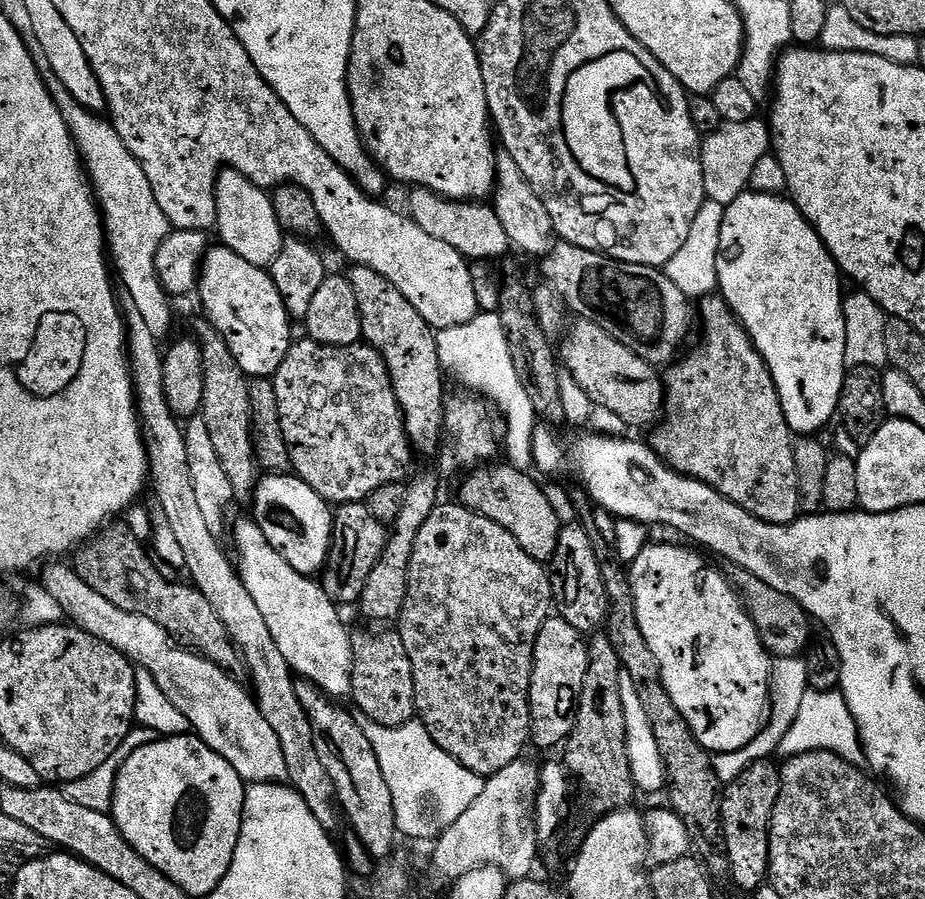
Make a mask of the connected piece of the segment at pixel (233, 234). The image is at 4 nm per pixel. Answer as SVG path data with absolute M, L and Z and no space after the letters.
M225 168L217 176L214 185L214 228L220 231L219 243L234 250L238 258L246 258L250 266L267 269L278 258L286 239L274 214L272 197L250 178L246 178L234 168Z

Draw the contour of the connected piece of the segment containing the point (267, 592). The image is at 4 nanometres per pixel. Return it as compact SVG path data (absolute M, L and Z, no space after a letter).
M247 519L238 521L234 526L232 524L230 528L232 540L236 543L234 560L238 565L240 580L245 584L251 597L254 598L259 613L265 618L267 629L273 634L274 641L278 644L279 653L282 654L282 658L286 658L286 662L297 677L317 684L328 697L351 697L353 687L351 682L352 639L350 631L348 632L347 626L344 625L343 618L340 617L341 609L313 577L303 576L298 570L294 570L294 566L290 566L290 562L286 562L286 558L282 558L280 551L274 546L270 546L266 534L262 534L255 519Z

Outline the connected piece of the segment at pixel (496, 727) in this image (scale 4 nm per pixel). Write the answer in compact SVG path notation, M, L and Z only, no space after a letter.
M441 502L436 505L434 514L426 518L426 526L418 534L418 542L414 542L414 554L410 558L410 574L408 575L408 589L406 602L400 611L398 631L402 638L402 646L406 646L410 664L413 667L414 694L416 695L416 712L419 720L425 724L434 741L446 752L452 755L467 770L472 770L485 778L498 774L498 770L506 770L510 762L521 759L525 755L524 747L529 747L532 735L532 719L530 718L530 682L532 681L532 659L534 646L542 626L548 621L553 611L552 582L550 572L545 565L540 564L498 522L490 522L490 518L482 518L477 512L471 512L459 502L447 504Z

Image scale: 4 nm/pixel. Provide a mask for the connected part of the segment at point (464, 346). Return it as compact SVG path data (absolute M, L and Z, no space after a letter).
M495 311L486 312L465 324L439 329L436 332L438 358L444 370L451 375L453 372L469 393L491 402L494 408L496 403L495 411L504 415L504 424L508 427L508 433L502 436L503 451L508 451L507 463L528 470L533 467L532 439L538 417L530 394L526 394L526 386L522 386L518 378L518 370L514 370L514 358L510 358L510 346L500 317Z

